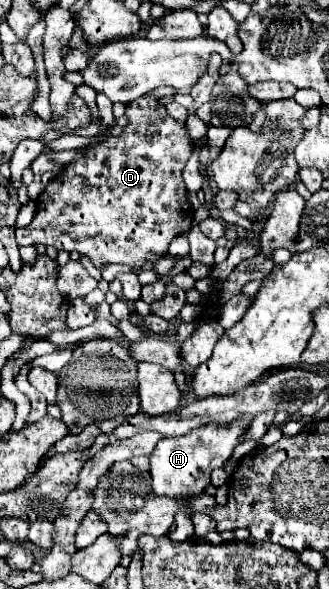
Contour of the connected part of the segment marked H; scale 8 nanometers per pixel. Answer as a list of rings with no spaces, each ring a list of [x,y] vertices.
[[[240,415],[228,427],[218,427],[214,423],[194,429],[182,437],[166,437],[160,439],[154,453],[150,455],[150,475],[152,489],[158,497],[170,497],[180,505],[180,511],[192,517],[192,499],[202,495],[210,485],[210,473],[216,467],[222,467],[224,461],[232,455],[238,445],[238,437],[246,431],[252,415]]]

